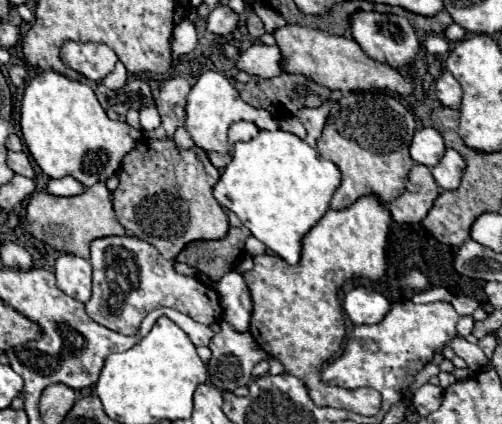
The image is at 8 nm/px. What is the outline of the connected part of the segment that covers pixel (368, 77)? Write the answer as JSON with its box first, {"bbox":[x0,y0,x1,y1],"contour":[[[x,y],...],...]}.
{"bbox":[274,26,412,94],"contour":[[[284,26],[274,32],[276,46],[282,54],[282,72],[302,74],[328,90],[354,92],[354,90],[392,90],[398,94],[412,92],[412,78],[392,66],[380,64],[368,58],[356,40],[342,36],[330,36],[322,30],[312,30],[304,26]]]}

